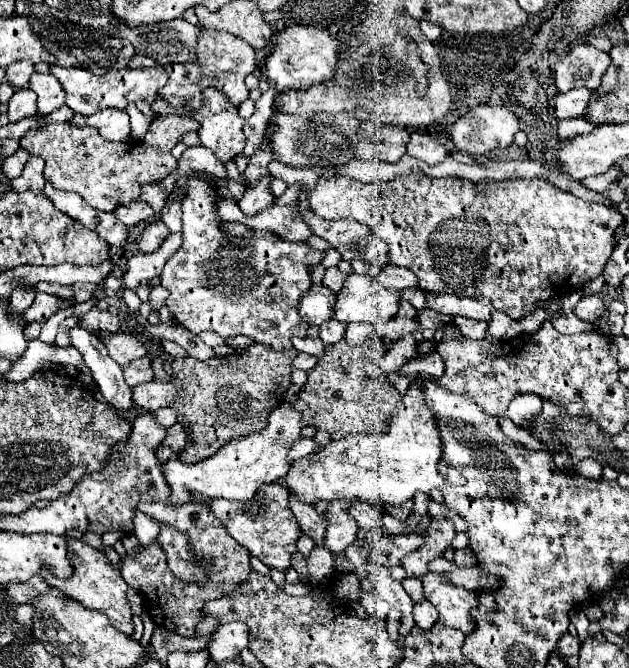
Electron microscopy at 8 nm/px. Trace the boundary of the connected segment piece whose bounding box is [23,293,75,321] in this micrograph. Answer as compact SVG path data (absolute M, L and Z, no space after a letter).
M39 293L37 299L33 301L33 305L29 309L25 309L23 313L29 321L47 321L57 311L73 307L73 305L75 305L75 299L63 299L63 297L57 297L57 295Z

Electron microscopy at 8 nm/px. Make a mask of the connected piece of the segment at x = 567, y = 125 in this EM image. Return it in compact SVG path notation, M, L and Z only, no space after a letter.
M579 117L579 119L567 119L567 121L559 121L557 125L557 137L559 139L567 139L567 137L573 137L573 135L581 135L581 133L589 133L595 125L587 123L585 117Z

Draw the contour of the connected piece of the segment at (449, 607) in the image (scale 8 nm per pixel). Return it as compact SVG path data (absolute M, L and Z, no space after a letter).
M423 575L425 599L435 605L439 611L439 623L459 629L463 633L471 633L473 621L469 611L475 605L475 593L463 587L453 587L441 581L441 575Z

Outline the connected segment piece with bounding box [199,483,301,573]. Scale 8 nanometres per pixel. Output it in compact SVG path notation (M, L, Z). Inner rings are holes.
M275 483L275 485L265 485L265 487L259 491L259 495L256 495L251 501L245 503L237 501L203 501L203 497L199 497L199 501L201 501L201 503L209 503L209 505L213 507L213 513L217 515L217 519L221 519L221 523L223 523L225 529L227 529L227 533L229 533L237 543L241 543L243 547L247 547L251 555L255 555L257 559L261 559L267 567L275 567L277 571L287 573L287 569L291 567L291 559L293 559L293 555L297 553L297 539L299 539L299 535L301 535L301 527L297 525L295 515L293 515L291 507L289 507L289 493L287 493L279 483ZM251 503L262 504L264 508L263 513L259 513L259 515L236 513L235 509L237 507L250 505Z

